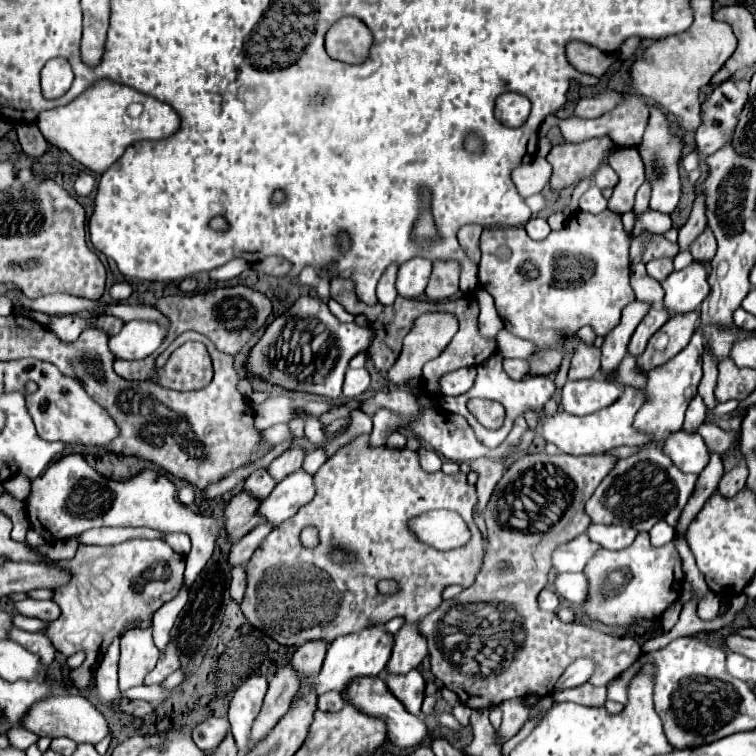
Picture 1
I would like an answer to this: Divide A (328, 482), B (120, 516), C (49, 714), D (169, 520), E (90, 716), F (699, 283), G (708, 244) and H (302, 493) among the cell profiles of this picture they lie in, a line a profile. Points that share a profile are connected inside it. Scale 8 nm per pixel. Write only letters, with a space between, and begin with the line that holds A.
A
B D
C E
F
G
H

